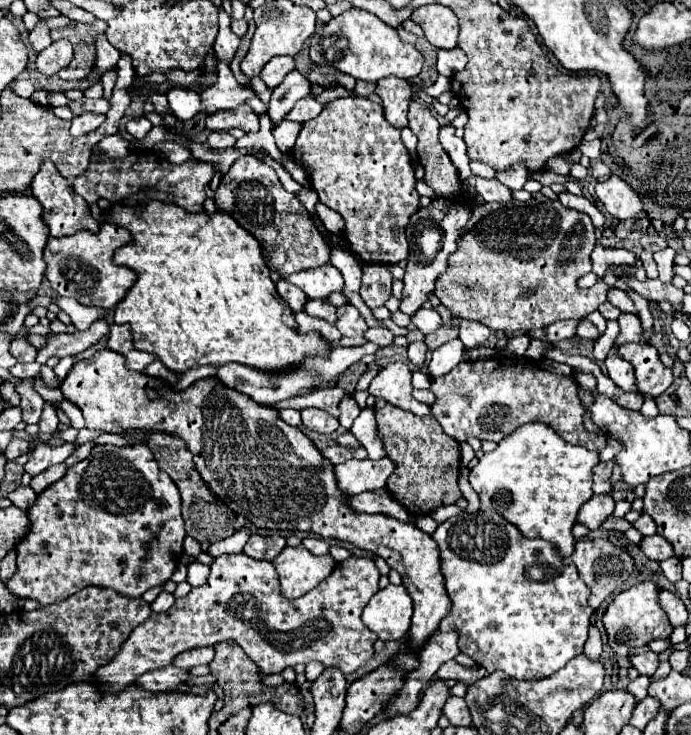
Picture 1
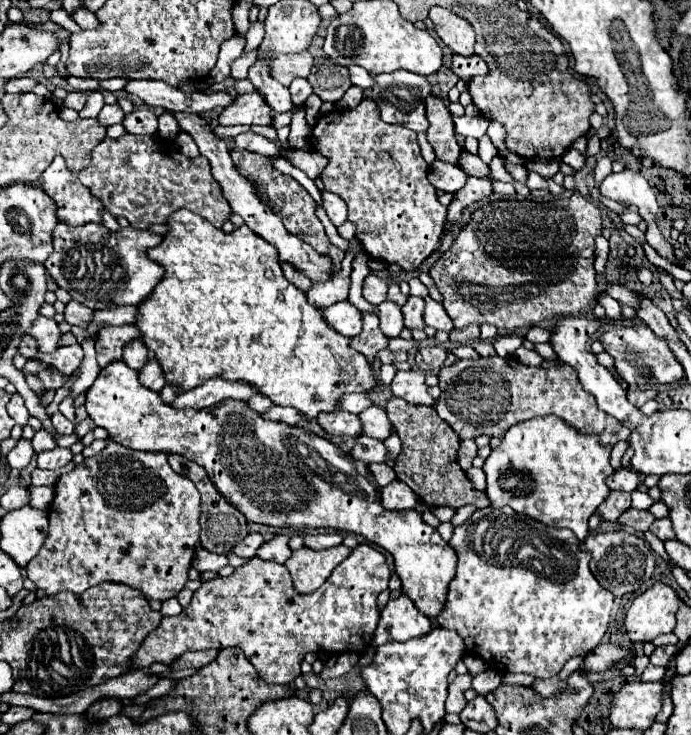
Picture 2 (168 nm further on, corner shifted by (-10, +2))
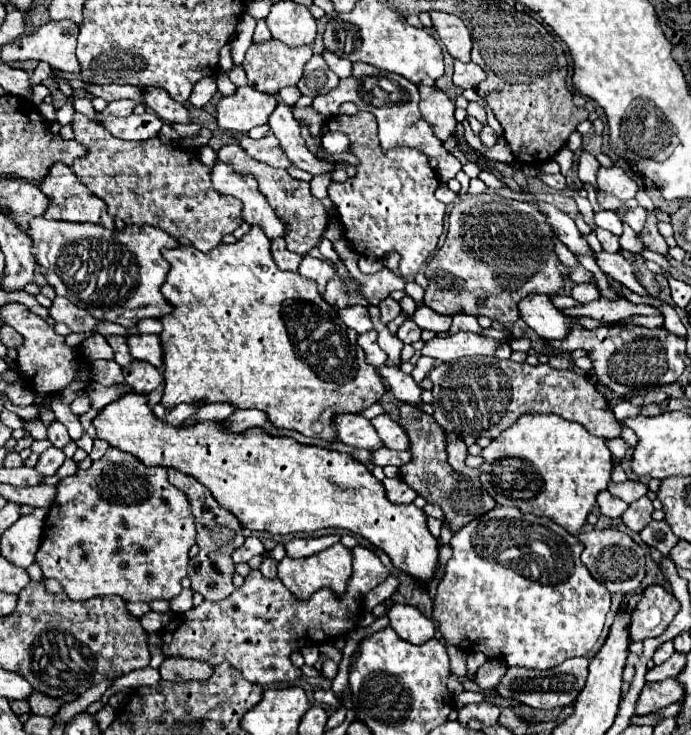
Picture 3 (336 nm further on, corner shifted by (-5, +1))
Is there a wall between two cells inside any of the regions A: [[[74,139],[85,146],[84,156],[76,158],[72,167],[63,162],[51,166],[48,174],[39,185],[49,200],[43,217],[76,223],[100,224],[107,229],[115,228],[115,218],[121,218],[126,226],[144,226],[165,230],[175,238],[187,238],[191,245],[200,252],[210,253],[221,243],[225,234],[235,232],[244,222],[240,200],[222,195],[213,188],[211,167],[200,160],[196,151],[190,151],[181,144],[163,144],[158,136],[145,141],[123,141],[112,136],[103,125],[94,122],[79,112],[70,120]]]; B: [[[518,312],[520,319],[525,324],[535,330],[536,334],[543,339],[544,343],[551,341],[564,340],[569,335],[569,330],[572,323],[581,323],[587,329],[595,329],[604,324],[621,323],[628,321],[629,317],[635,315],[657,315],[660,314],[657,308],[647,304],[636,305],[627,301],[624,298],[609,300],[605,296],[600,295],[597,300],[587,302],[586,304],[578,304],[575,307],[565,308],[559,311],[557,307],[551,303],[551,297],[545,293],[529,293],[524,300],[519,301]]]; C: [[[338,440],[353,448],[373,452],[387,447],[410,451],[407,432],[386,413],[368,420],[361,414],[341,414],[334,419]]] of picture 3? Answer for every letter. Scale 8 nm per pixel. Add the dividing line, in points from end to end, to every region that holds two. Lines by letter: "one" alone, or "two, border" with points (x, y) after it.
A: two, border (72, 167), (71, 169), (76, 177), (104, 203), (107, 212), (114, 218)
B: two, border (559, 311), (569, 316), (590, 317), (605, 323)
C: two, border (370, 420), (377, 433), (385, 446)

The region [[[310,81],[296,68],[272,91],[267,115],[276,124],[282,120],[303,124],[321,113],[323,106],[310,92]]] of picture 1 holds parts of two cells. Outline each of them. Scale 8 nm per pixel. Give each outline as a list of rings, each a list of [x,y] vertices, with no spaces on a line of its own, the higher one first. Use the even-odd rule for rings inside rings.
[[[296,68],[288,73],[280,85],[272,91],[267,113],[270,120],[276,124],[282,122],[299,99],[311,94],[310,86],[310,81]]]
[[[312,94],[299,99],[294,107],[287,113],[284,120],[294,121],[295,123],[303,124],[306,121],[314,119],[321,113],[323,106],[313,97]]]

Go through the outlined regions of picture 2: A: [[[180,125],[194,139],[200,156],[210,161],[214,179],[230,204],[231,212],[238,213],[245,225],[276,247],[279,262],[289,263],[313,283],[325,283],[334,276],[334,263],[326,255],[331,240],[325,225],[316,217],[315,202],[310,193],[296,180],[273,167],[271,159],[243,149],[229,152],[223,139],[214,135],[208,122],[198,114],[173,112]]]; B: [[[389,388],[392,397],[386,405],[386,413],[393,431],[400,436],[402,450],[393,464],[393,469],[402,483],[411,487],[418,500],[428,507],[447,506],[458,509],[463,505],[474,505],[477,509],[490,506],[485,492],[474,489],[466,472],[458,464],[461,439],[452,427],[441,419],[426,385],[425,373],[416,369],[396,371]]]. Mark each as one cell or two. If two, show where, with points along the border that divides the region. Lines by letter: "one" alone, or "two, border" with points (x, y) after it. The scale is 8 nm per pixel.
A: two, border (229, 152), (235, 168), (255, 188), (260, 199), (282, 225), (325, 255)
B: two, border (392, 396), (403, 398), (412, 404), (434, 406)

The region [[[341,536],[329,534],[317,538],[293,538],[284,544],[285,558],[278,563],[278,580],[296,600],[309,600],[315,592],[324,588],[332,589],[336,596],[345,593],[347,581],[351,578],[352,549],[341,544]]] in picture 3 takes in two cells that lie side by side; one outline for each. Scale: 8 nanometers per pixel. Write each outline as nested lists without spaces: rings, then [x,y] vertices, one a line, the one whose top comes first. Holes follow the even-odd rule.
[[[329,534],[329,536],[319,536],[317,538],[293,538],[284,544],[286,556],[289,558],[308,558],[329,548],[329,546],[340,541],[341,536]]]
[[[341,541],[329,546],[308,558],[285,558],[278,563],[278,580],[285,586],[296,600],[309,600],[315,592],[324,588],[332,589],[336,596],[345,593],[347,581],[351,578],[352,570],[352,549],[347,549],[341,544]]]

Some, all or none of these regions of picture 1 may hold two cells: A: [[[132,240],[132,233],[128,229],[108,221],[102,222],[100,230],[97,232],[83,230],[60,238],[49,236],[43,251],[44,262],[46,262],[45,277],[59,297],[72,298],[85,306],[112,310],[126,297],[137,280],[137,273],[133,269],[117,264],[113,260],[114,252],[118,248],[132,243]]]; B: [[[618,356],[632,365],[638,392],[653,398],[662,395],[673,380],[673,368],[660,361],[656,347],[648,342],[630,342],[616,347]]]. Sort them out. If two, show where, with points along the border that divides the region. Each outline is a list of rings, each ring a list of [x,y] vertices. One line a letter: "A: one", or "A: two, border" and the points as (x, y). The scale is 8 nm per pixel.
A: one
B: one

